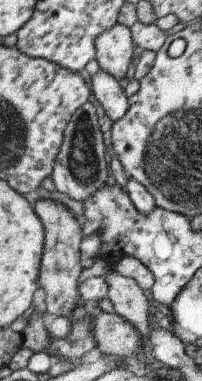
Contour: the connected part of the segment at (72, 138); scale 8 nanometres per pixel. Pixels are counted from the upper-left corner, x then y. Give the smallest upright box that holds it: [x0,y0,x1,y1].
[50,101,109,202]

